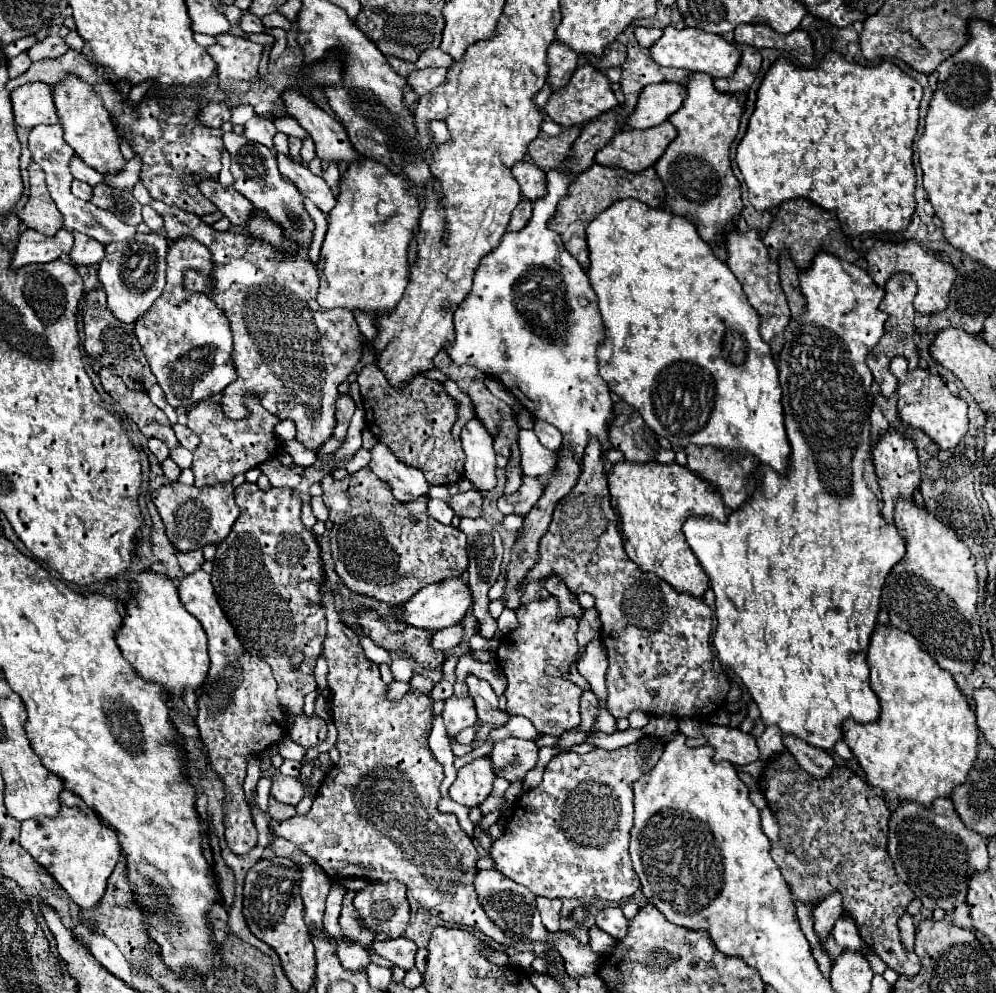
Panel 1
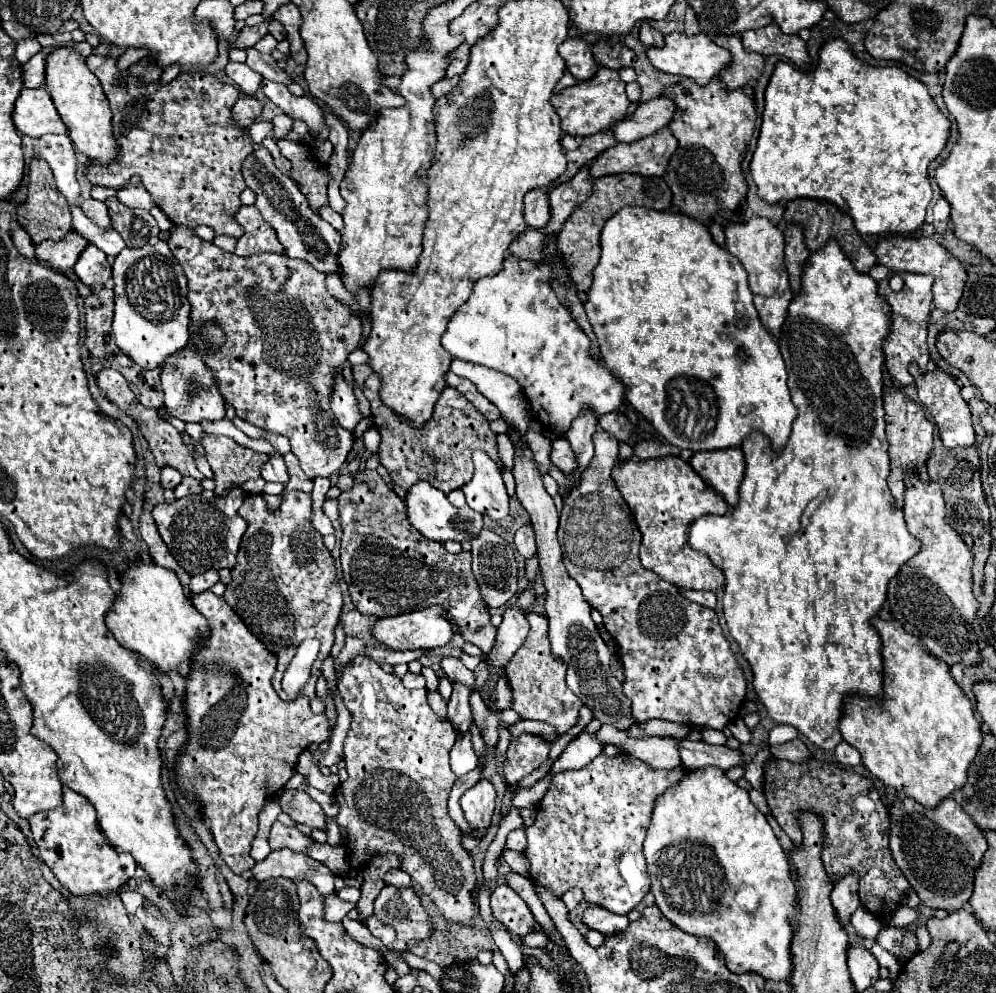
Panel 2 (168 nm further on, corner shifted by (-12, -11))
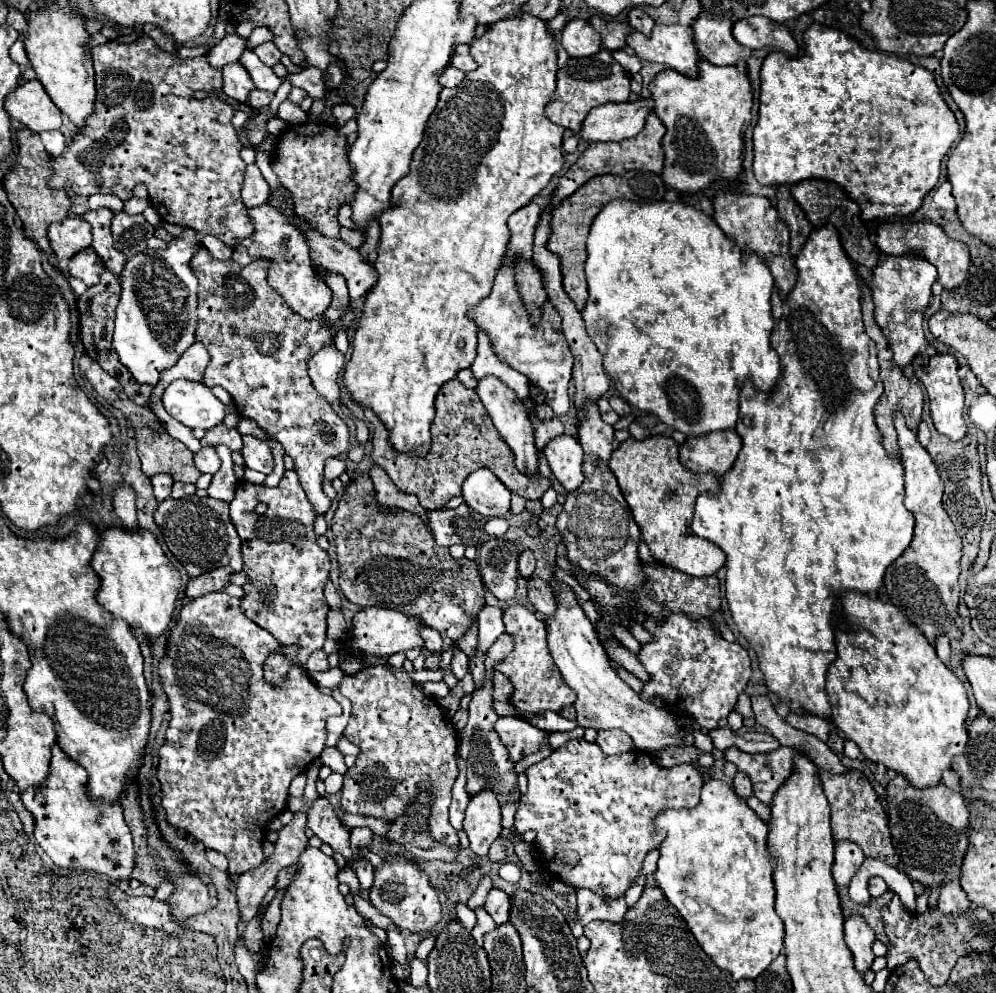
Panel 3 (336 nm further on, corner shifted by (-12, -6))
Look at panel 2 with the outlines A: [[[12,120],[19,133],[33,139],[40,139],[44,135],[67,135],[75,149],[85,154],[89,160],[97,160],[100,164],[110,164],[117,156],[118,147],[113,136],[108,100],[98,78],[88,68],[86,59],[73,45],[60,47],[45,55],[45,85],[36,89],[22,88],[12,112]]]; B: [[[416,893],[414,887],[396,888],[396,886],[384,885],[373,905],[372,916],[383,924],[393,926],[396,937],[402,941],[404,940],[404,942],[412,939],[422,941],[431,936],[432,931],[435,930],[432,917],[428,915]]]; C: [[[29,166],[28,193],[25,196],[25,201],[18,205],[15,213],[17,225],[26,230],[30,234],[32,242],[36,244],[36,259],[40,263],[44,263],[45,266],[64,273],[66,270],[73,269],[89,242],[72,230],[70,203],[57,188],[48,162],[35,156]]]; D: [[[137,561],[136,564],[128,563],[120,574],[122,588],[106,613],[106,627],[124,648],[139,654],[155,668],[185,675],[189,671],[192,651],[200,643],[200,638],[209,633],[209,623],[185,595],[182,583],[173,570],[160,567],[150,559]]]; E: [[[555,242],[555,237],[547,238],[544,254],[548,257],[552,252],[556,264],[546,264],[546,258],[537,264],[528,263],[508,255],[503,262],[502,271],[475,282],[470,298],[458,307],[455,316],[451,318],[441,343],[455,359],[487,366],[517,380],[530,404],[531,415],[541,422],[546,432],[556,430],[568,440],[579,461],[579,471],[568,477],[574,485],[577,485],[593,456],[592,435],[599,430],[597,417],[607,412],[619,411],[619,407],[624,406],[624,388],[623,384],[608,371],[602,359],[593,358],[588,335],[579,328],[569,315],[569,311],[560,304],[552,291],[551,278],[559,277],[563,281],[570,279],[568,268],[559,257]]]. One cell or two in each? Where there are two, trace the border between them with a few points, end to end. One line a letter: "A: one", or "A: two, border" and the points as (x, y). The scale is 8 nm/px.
A: two, border (43, 86), (47, 89), (48, 95), (65, 126), (67, 134)
B: one
C: two, border (71, 230), (60, 240), (44, 239), (36, 245)
D: one
E: two, border (596, 417), (595, 413), (588, 406), (584, 407), (571, 422), (564, 436)

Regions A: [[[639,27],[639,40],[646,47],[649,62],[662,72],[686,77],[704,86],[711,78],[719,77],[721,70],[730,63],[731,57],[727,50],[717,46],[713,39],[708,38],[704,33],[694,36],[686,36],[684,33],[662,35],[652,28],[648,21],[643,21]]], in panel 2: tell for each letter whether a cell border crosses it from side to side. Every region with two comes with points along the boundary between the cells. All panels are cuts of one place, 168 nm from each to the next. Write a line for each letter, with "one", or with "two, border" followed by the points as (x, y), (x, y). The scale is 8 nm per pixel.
A: two, border (664, 35), (663, 44), (660, 47), (650, 46), (646, 48)

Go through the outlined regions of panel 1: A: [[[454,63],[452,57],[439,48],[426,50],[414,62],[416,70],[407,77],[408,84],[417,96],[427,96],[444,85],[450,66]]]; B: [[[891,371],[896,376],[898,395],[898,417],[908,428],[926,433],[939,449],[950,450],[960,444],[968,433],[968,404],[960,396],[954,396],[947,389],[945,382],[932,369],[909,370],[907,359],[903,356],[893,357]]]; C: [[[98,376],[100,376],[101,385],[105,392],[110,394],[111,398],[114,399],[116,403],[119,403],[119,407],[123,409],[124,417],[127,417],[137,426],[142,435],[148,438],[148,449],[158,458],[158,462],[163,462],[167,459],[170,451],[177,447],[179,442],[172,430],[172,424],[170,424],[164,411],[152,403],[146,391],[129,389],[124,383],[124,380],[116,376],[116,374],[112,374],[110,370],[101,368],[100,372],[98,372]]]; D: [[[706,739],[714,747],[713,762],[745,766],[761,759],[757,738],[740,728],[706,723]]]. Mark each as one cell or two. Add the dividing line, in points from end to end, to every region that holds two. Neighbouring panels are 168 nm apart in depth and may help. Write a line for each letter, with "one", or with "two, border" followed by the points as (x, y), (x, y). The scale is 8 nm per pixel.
A: two, border (416, 70), (428, 67), (444, 67), (448, 70)
B: one
C: two, border (148, 438), (156, 436), (171, 449)
D: one

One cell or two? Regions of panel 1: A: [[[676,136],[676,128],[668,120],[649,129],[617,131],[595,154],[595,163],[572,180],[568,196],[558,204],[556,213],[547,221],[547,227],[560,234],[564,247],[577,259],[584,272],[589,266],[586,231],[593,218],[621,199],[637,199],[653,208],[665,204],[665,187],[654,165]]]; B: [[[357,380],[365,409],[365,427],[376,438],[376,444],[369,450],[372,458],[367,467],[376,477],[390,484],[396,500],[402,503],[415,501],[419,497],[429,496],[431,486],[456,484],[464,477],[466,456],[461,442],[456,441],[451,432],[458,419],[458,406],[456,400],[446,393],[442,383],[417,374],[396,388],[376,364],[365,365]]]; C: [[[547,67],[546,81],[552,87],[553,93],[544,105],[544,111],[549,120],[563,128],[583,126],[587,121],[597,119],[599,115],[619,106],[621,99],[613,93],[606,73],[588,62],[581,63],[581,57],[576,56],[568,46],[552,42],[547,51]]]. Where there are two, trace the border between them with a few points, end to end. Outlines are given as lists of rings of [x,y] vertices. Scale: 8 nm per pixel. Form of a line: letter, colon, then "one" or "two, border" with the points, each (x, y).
A: two, border (595, 163), (623, 168), (634, 173), (648, 166), (653, 166)
B: two, border (376, 440), (383, 442), (400, 461), (417, 468), (430, 486)
C: two, border (580, 62), (567, 83), (562, 88), (553, 92)

